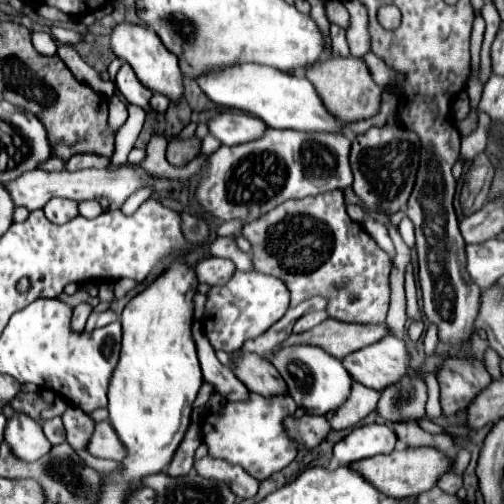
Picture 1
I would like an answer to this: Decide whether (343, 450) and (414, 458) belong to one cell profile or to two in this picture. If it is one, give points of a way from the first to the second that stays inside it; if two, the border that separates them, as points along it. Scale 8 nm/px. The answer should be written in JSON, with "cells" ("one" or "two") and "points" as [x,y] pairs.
{"cells":"two","points":[[349,466],[351,463],[360,461],[361,459],[368,459],[369,457],[374,457],[375,455],[392,453],[394,450],[398,448]]}

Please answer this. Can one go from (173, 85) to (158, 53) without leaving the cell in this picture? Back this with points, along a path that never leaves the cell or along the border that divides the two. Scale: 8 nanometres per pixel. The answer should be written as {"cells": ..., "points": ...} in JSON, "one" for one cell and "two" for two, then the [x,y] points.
{"cells":"one","points":[[172,69]]}

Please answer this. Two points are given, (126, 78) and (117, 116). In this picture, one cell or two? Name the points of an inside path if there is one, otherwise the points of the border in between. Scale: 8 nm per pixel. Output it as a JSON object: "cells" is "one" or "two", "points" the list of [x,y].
{"cells":"two","points":[[117,91],[120,92],[120,94],[126,99],[127,104]]}

